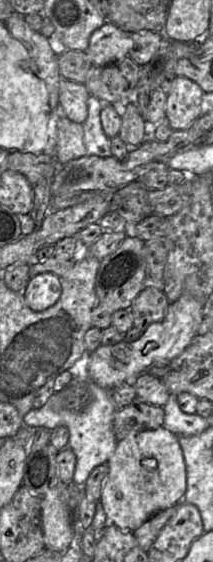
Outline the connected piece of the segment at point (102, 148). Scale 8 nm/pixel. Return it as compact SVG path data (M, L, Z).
M89 96L88 116L82 124L84 132L83 141L87 152L86 156L111 156L111 138L106 136L101 125L100 113L102 107L103 103L99 99Z

